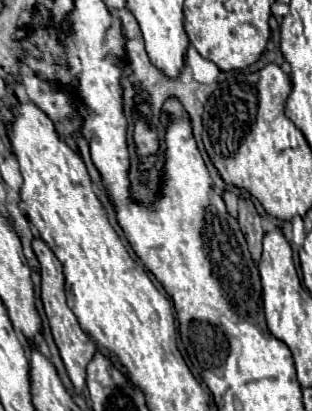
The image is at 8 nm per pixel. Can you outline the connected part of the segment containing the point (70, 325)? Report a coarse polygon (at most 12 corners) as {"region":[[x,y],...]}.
{"region":[[42,240],[41,300],[76,394],[96,354],[66,304],[62,264]]}

